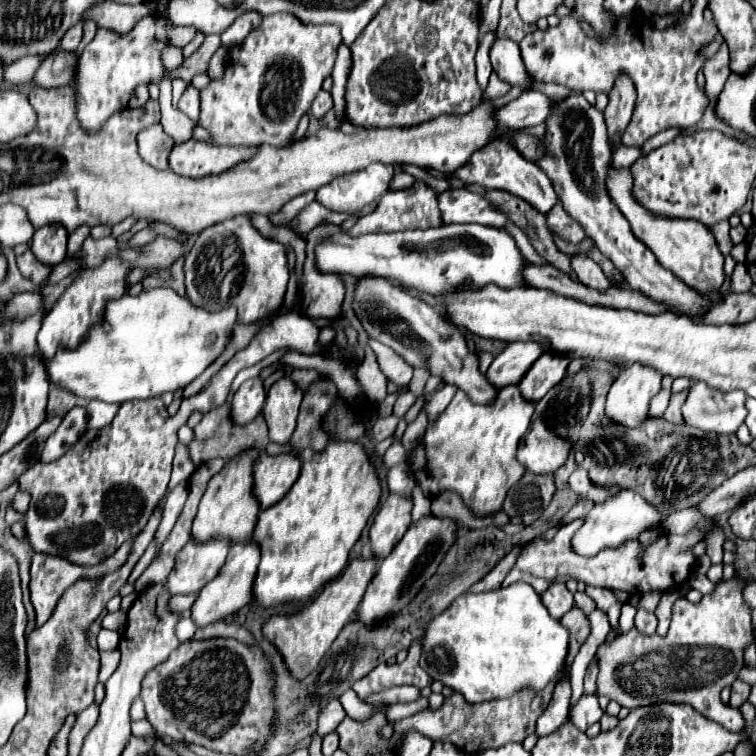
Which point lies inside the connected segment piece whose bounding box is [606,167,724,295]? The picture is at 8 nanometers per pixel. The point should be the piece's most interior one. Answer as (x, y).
(689, 250)

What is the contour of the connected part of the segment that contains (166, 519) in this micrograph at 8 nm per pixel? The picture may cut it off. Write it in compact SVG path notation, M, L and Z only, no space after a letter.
M180 483L180 485L178 485L176 489L172 489L170 495L168 495L168 501L166 501L166 507L164 507L164 513L162 513L162 523L160 523L158 531L156 531L156 557L158 557L158 551L160 551L162 543L164 543L166 537L170 535L170 531L172 531L172 527L174 527L174 523L176 523L180 511L182 511L182 507L184 507L186 495L188 495L186 483Z

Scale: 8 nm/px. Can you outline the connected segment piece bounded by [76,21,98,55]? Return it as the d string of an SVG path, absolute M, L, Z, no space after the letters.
M86 21L86 23L84 23L84 39L82 39L82 43L78 45L78 49L76 49L76 55L80 55L80 53L84 51L84 47L94 39L96 31L98 31L98 25L96 25L94 21Z

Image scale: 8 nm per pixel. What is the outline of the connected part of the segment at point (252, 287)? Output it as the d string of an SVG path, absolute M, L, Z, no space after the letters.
M238 215L208 227L196 237L184 261L184 275L190 303L206 311L220 311L226 305L234 305L238 309L238 323L258 323L272 319L282 307L288 285L286 249L282 243L260 235L250 225L250 215Z

